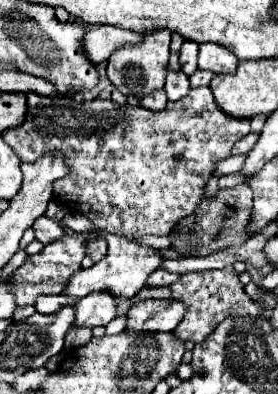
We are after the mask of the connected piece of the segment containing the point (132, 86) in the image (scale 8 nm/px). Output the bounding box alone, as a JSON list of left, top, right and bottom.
[107,28,171,98]

